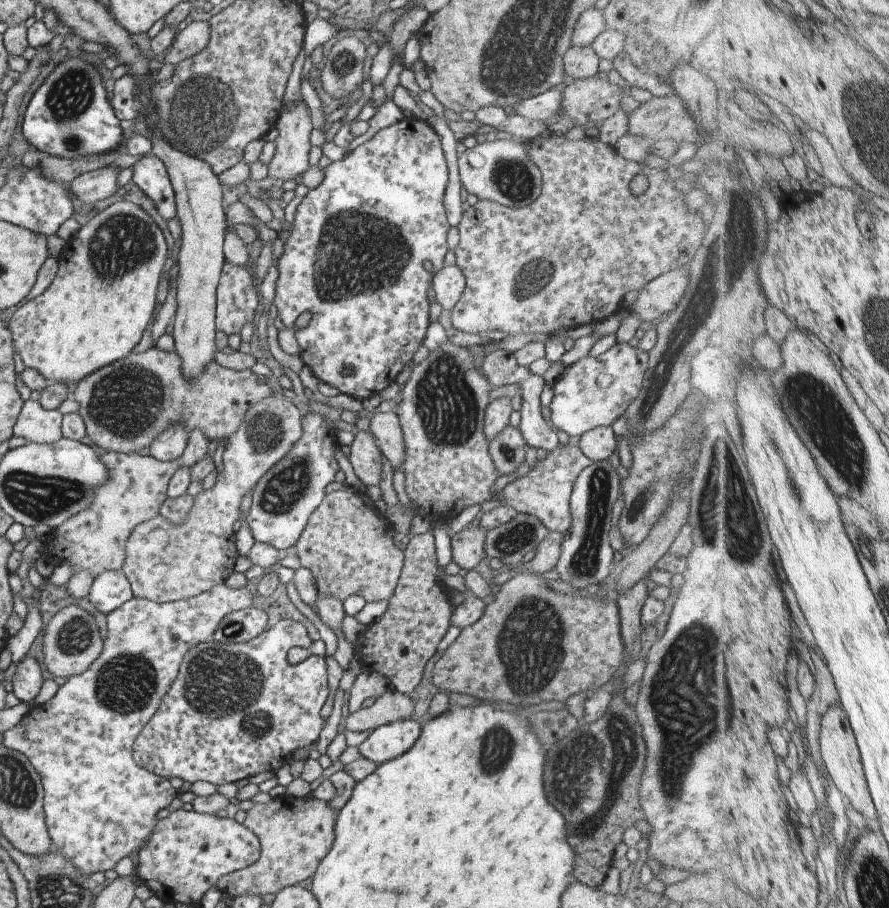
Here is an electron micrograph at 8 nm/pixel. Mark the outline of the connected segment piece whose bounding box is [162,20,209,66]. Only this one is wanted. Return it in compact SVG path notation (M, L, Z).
M191 21L172 38L169 50L162 62L167 64L179 64L186 58L195 56L207 46L209 40L209 24L205 21Z

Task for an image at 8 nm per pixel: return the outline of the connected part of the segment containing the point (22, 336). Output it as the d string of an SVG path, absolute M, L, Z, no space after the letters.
M121 200L95 212L65 241L60 252L53 280L41 294L17 307L7 325L13 350L24 368L39 372L49 383L71 388L95 370L131 353L157 309L157 287L167 246L153 219L138 205Z

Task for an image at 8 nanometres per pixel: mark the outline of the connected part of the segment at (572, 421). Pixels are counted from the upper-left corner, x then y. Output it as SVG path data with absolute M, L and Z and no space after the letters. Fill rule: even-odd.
M627 343L614 344L597 356L585 355L571 363L551 384L553 396L548 405L549 424L554 429L565 432L567 436L580 436L592 428L613 424L637 396L644 380L647 363L648 353L638 347L629 346Z

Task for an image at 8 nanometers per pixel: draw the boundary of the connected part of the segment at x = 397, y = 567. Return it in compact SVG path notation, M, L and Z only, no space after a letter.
M345 486L323 496L323 500L305 523L294 544L294 550L300 566L311 572L317 596L325 594L343 602L349 595L357 594L365 602L377 602L387 600L393 594L403 566L403 551L393 544L393 534L387 521L381 520L359 494Z

